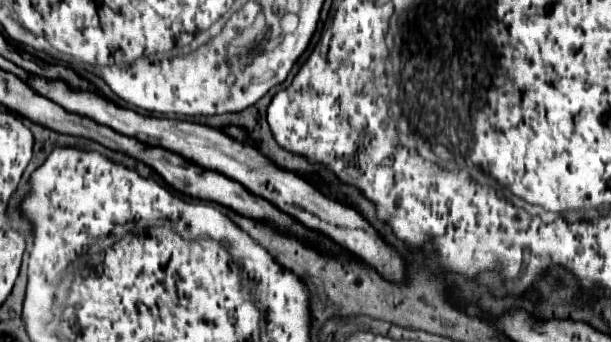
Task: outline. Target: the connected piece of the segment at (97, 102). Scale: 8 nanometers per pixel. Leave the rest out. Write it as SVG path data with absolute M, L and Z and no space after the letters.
M30 75L24 83L28 83L28 87L32 87L32 91L36 91L38 95L44 95L46 99L52 99L54 103L64 107L68 113L88 117L88 119L92 119L100 125L106 125L106 127L114 129L120 135L138 139L140 143L146 143L146 145L152 145L152 147L160 145L162 149L174 151L180 157L184 157L184 159L188 159L188 161L192 161L200 167L208 167L212 171L220 171L222 175L228 175L228 179L236 179L240 185L244 185L248 191L252 191L252 195L258 195L258 197L270 201L272 205L276 205L276 209L284 211L286 215L292 215L302 225L308 225L310 229L328 235L332 241L340 243L348 251L362 257L366 263L376 267L376 271L380 271L380 275L384 275L386 279L396 279L396 281L402 279L402 275L404 275L402 257L394 249L390 249L378 237L378 233L358 213L354 213L352 209L348 209L348 207L344 207L336 201L326 199L324 195L318 193L318 189L314 189L308 181L296 177L294 173L276 169L252 145L246 145L246 143L226 135L224 131L218 131L218 129L212 129L212 127L206 127L206 125L178 121L178 119L144 117L144 115L140 115L132 109L118 107L112 101L108 101L108 99L104 99L104 97L92 93L92 91L72 89L64 81L50 81L50 79L44 79L44 77L38 77L38 75L36 77Z

